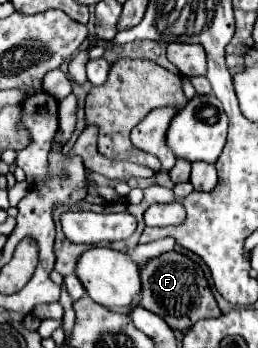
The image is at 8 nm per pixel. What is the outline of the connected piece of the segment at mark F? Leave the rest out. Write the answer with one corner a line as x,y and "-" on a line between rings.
165,252
157,258
147,260
139,266
141,274
141,300
139,304
157,316
161,316
173,330
187,330
201,318
219,318
221,310
215,302
215,296
209,288
209,282
203,274
203,268
181,252

